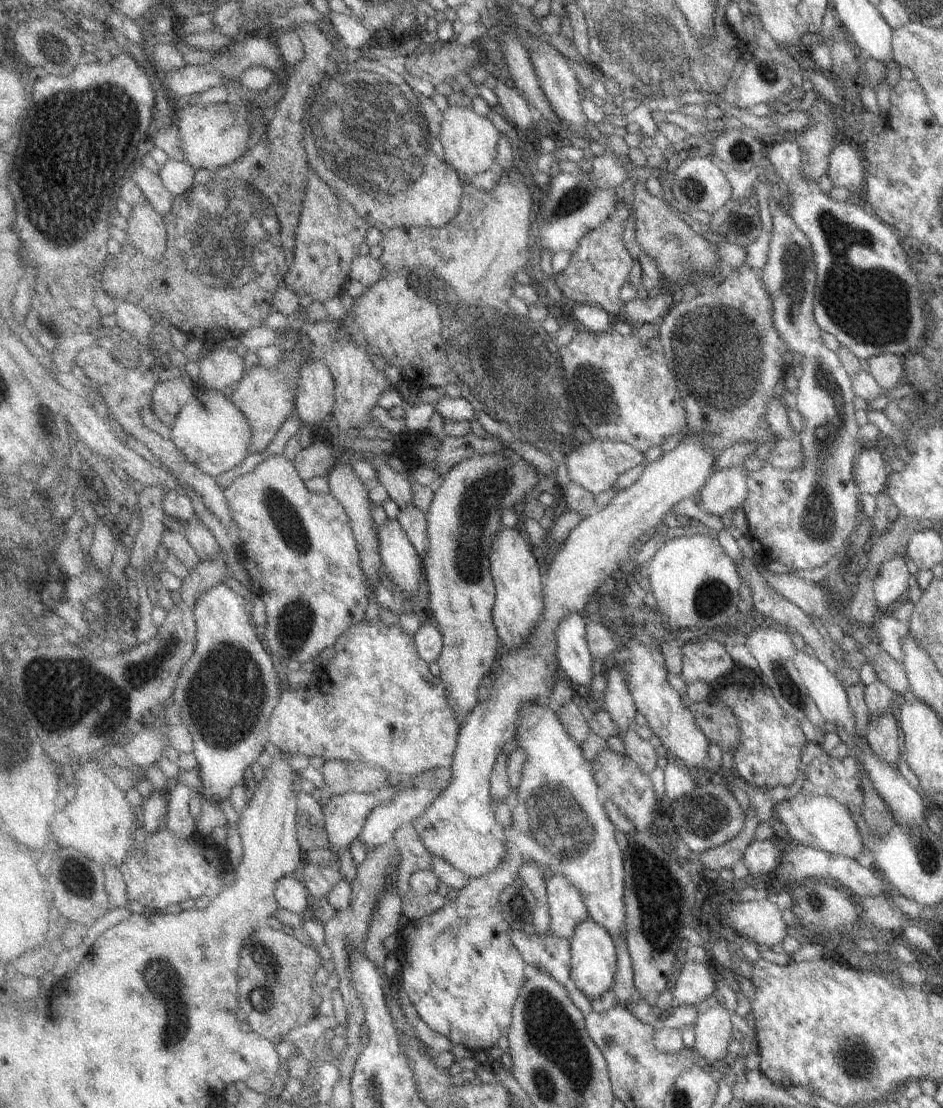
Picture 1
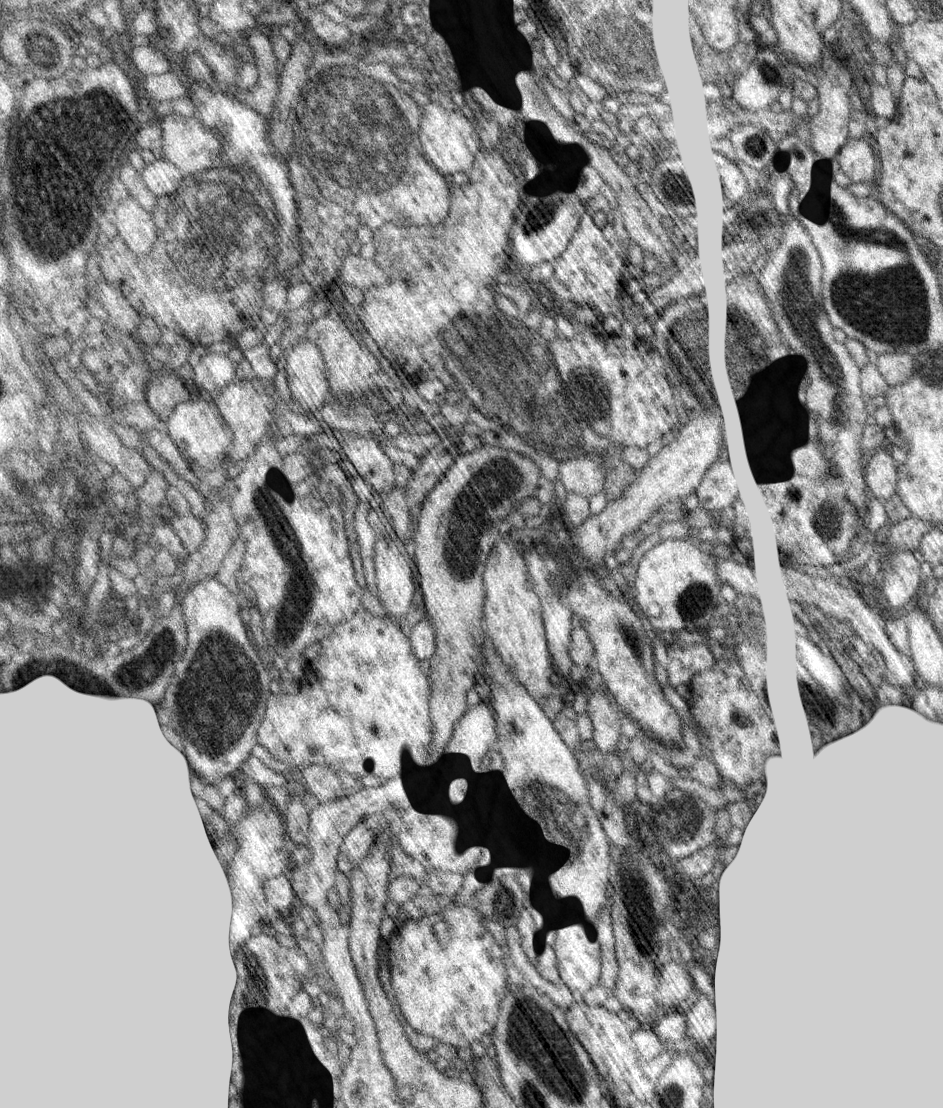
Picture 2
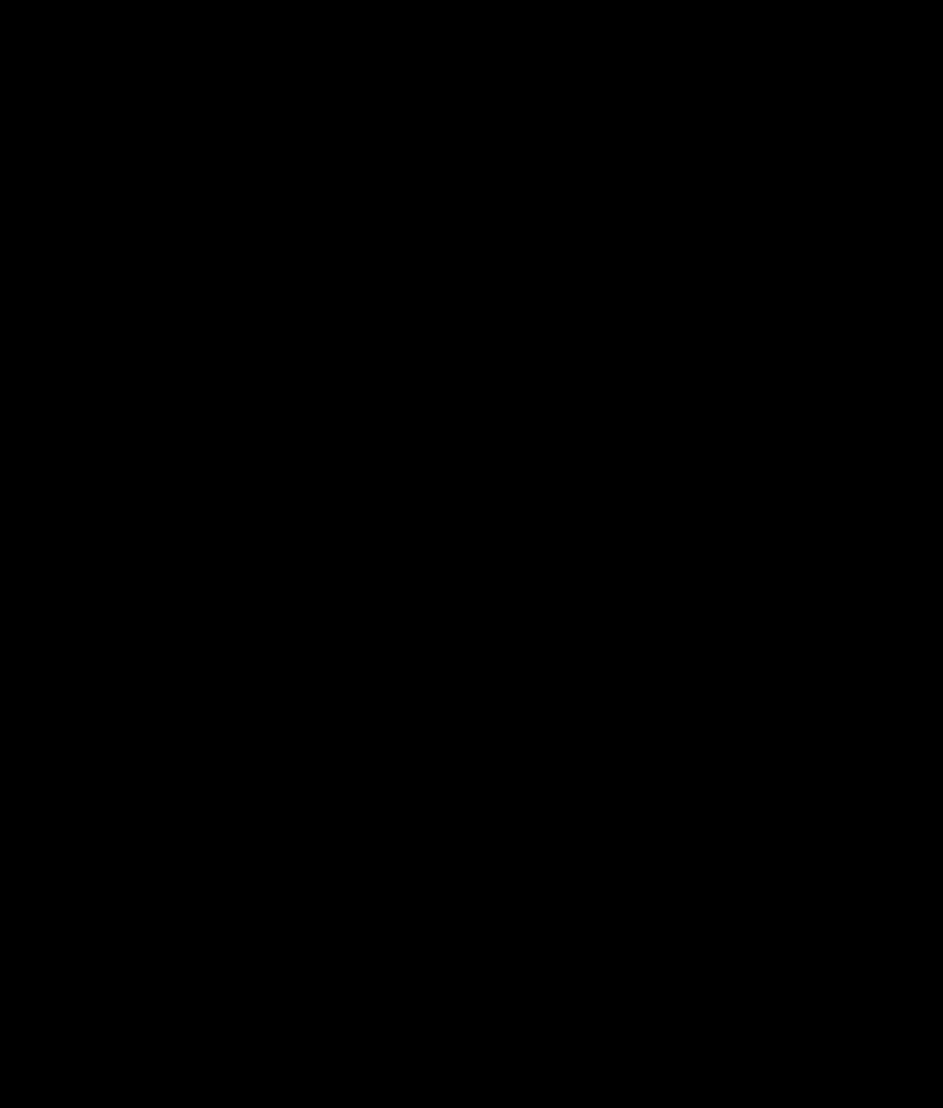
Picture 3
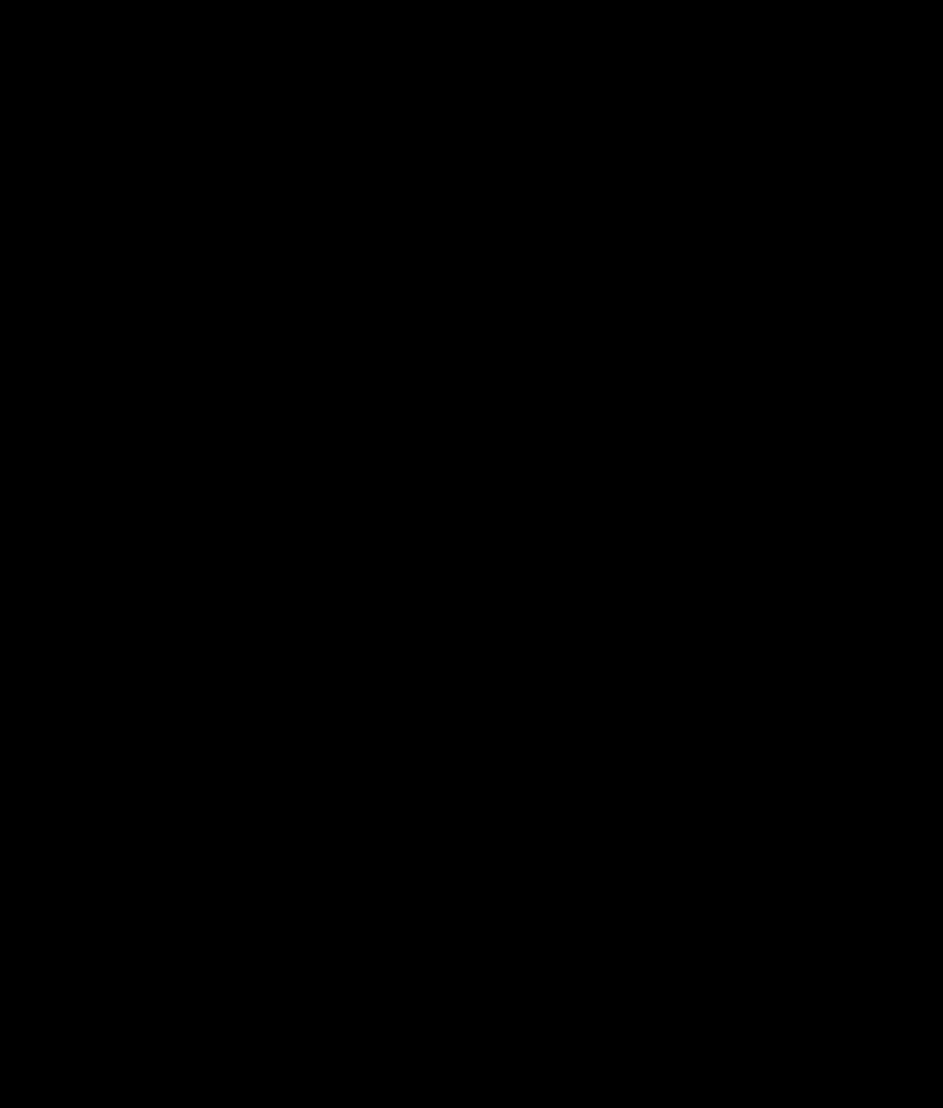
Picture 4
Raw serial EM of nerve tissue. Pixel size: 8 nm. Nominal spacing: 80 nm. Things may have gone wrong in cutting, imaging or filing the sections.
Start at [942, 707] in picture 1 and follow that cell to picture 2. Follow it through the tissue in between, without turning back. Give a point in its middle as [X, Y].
[932, 662]

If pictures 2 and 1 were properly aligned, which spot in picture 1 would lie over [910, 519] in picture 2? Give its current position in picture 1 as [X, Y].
[897, 521]

